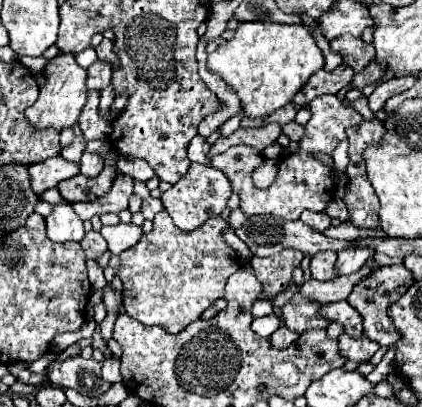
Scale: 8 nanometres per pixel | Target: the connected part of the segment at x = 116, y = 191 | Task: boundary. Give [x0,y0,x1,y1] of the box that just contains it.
[72,175,134,221]

